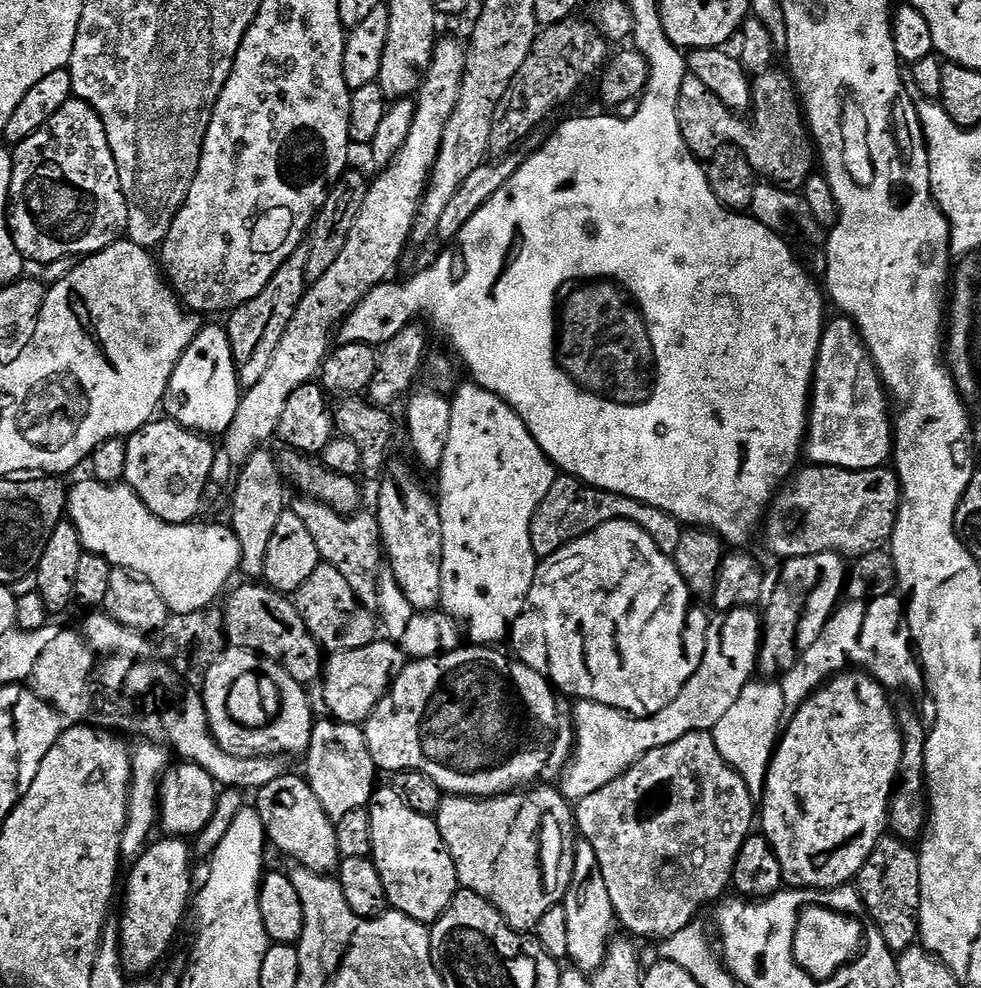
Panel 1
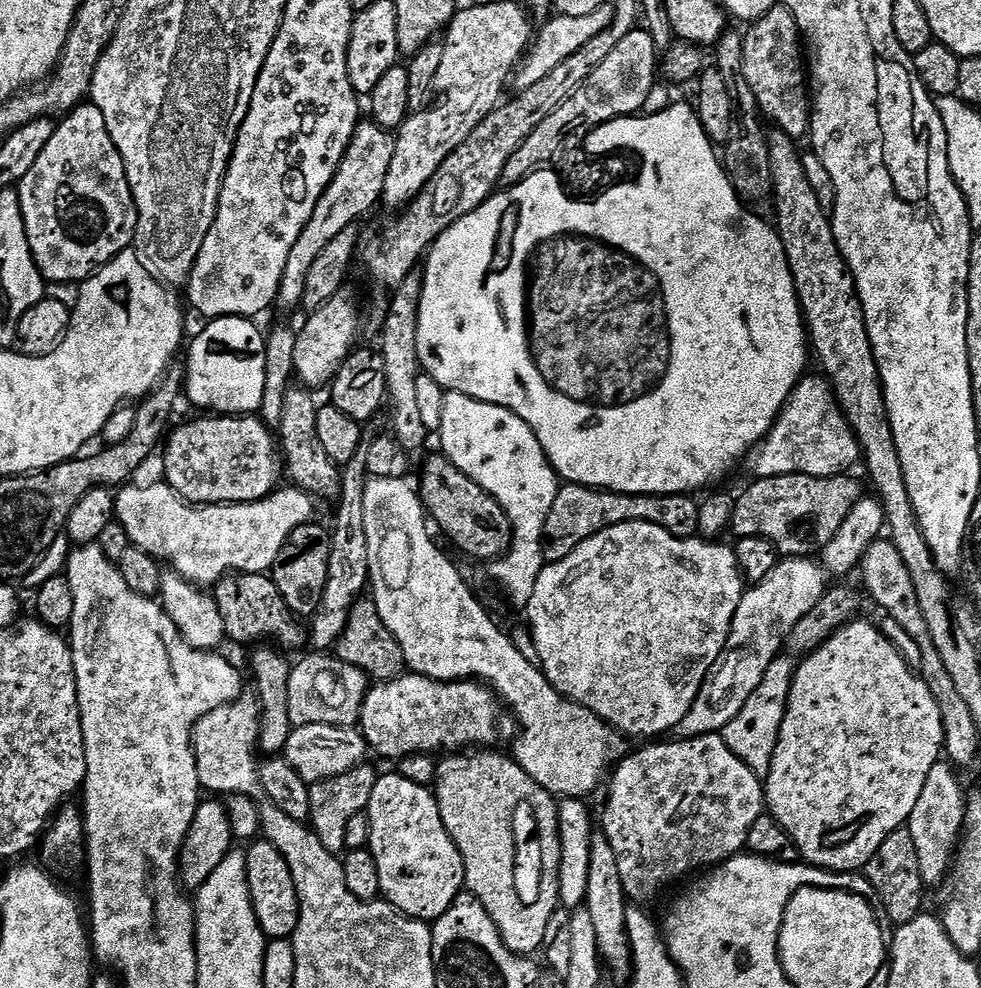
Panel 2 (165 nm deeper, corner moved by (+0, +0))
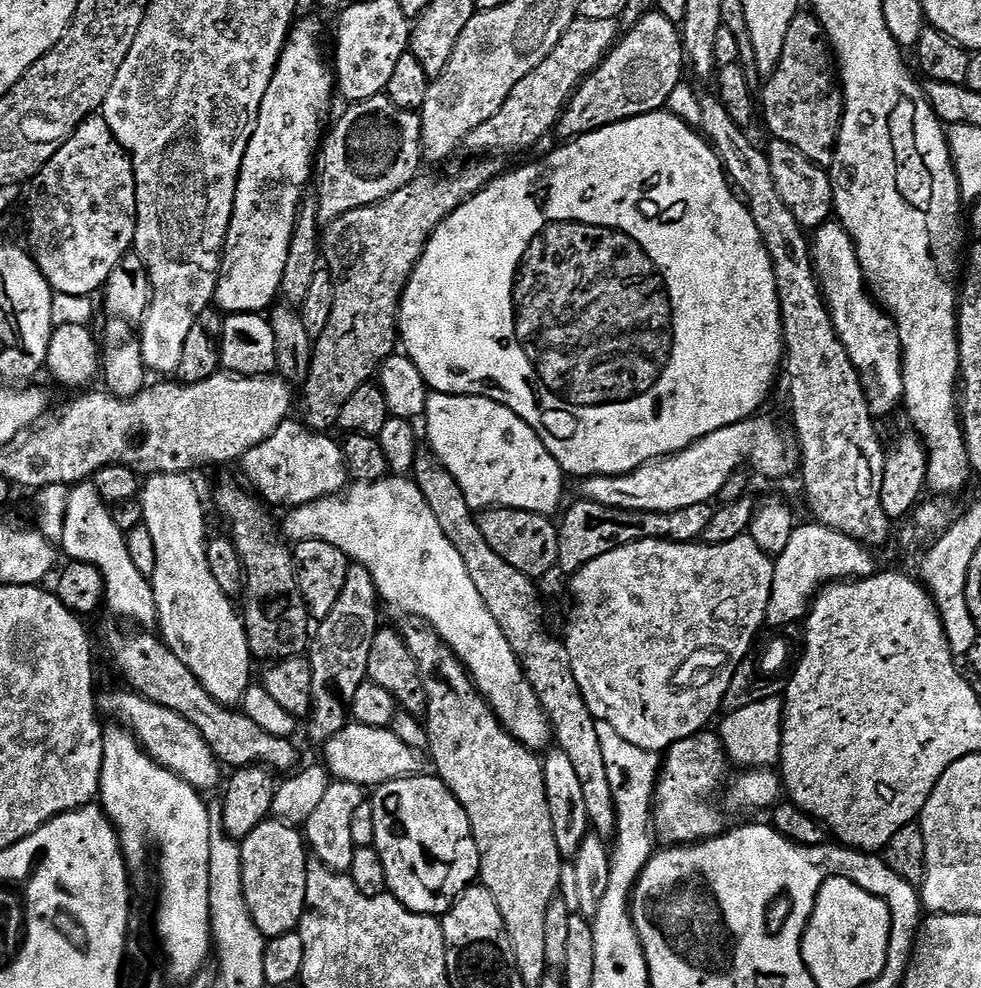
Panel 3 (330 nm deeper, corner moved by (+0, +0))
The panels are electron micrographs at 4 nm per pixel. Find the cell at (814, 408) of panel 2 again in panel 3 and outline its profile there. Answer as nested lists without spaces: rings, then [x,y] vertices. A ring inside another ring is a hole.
[[[764,414],[714,430],[686,450],[672,456],[662,456],[638,466],[633,472],[621,476],[590,476],[583,481],[579,495],[585,500],[593,500],[602,506],[635,512],[673,512],[686,510],[686,506],[698,506],[715,501],[722,486],[730,482],[732,473],[745,466],[744,460],[752,463],[752,468],[768,480],[780,480],[801,467],[800,450],[797,441],[788,436]]]

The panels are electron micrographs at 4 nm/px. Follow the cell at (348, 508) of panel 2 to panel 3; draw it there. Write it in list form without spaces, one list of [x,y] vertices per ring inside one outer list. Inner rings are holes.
[[[351,563],[342,594],[330,614],[317,623],[309,645],[312,709],[307,723],[308,736],[316,746],[322,746],[350,722],[358,686],[367,679],[373,640],[380,631],[378,606],[380,599],[370,572],[360,564]]]

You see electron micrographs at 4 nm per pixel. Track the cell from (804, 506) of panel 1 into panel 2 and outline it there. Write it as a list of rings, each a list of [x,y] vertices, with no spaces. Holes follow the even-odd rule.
[[[841,474],[839,476],[775,476],[774,478],[756,478],[751,482],[752,485],[745,490],[744,493],[739,493],[736,496],[736,505],[734,506],[734,514],[732,515],[732,522],[730,525],[731,535],[736,535],[736,538],[747,538],[750,536],[759,536],[762,540],[768,540],[770,543],[775,544],[779,555],[784,558],[808,558],[813,554],[819,553],[823,545],[829,544],[834,538],[834,534],[840,529],[840,523],[848,517],[853,506],[862,498],[860,492],[860,484],[856,480],[851,480],[851,475]]]

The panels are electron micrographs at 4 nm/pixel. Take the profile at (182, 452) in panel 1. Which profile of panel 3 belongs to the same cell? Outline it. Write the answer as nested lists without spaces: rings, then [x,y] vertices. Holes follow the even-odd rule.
[[[289,418],[270,434],[258,446],[251,448],[239,461],[238,467],[244,471],[247,487],[255,495],[259,496],[265,504],[275,506],[281,504],[284,510],[301,508],[303,504],[309,504],[315,500],[321,500],[327,496],[337,495],[349,487],[348,463],[344,461],[344,449],[339,443],[331,440],[328,434],[313,434],[299,419]]]

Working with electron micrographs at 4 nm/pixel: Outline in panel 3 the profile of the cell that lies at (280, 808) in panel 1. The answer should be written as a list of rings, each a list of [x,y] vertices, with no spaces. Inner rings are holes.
[[[136,630],[133,636],[127,636],[124,632],[112,632],[108,636],[108,656],[112,659],[113,666],[124,675],[124,680],[128,683],[125,685],[131,691],[146,697],[150,702],[154,702],[166,710],[170,710],[172,714],[182,714],[182,718],[186,718],[186,722],[190,722],[190,726],[194,726],[194,730],[198,730],[198,734],[202,734],[202,738],[211,746],[212,753],[216,755],[216,759],[221,765],[227,766],[229,764],[232,770],[239,770],[245,767],[246,762],[255,762],[257,765],[275,770],[277,773],[284,772],[282,774],[291,773],[296,768],[294,767],[296,764],[296,748],[292,745],[291,739],[275,737],[274,734],[262,730],[262,727],[252,722],[248,716],[244,715],[243,711],[233,710],[231,707],[219,704],[205,690],[202,682],[198,682],[198,678],[194,678],[191,670],[169,650],[163,639],[156,634],[151,636],[148,632],[151,631]]]

